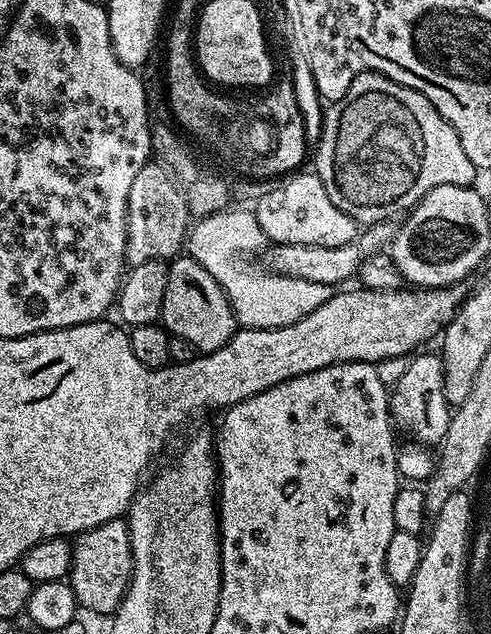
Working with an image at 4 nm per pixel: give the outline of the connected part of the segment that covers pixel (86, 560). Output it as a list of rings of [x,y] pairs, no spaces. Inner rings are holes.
[[[123,518],[106,521],[75,536],[71,544],[72,568],[68,570],[66,582],[74,589],[77,604],[96,615],[115,615],[132,580],[132,550],[127,522]]]

